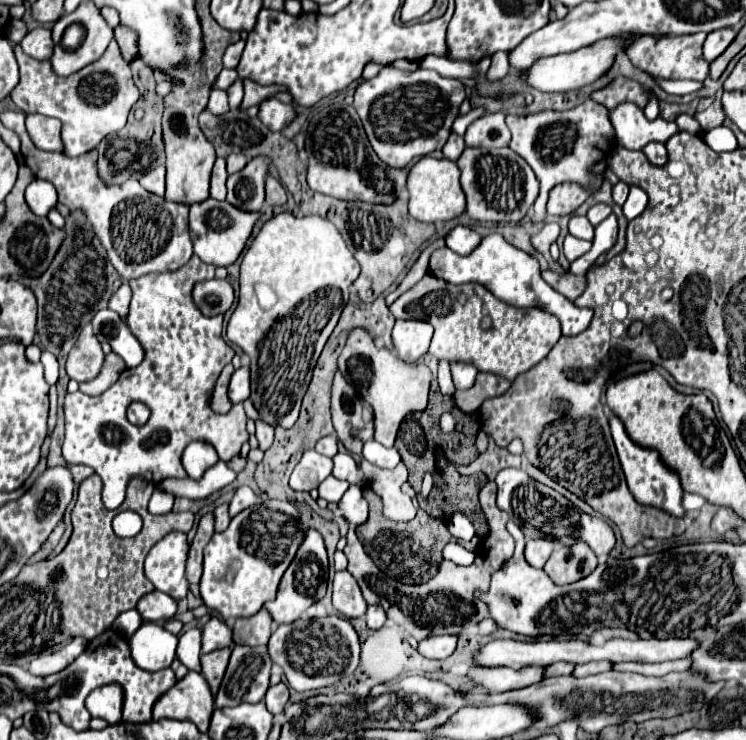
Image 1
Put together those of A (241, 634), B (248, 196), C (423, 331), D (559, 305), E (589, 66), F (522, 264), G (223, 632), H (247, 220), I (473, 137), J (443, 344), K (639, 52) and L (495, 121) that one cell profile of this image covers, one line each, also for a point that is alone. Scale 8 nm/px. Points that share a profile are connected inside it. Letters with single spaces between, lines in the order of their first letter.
A
B
C
D F
E
G
H
I L
J
K

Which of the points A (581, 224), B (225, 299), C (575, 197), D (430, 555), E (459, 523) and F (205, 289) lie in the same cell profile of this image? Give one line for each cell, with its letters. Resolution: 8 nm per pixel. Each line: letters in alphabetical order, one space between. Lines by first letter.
A
B F
C
D
E

